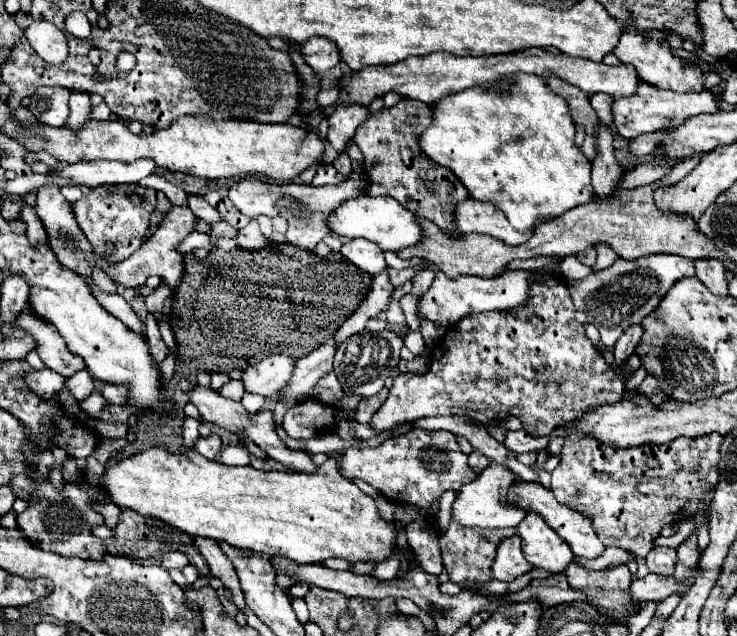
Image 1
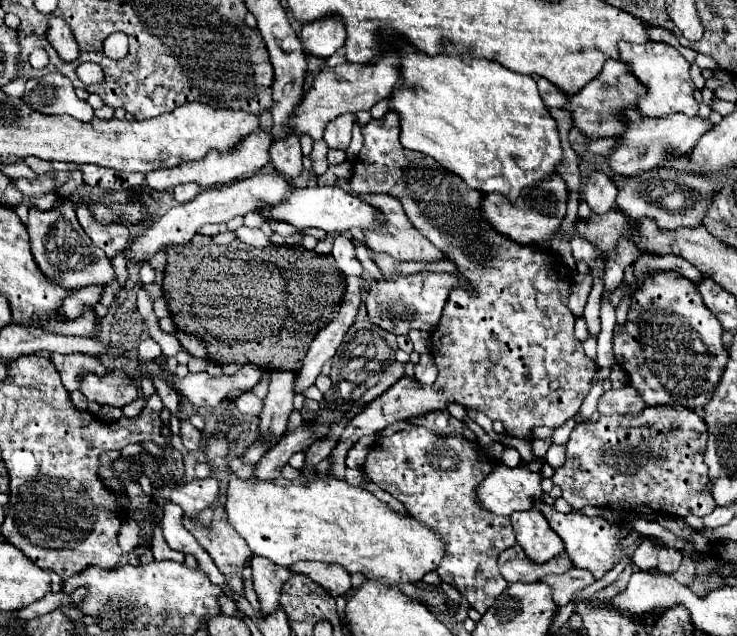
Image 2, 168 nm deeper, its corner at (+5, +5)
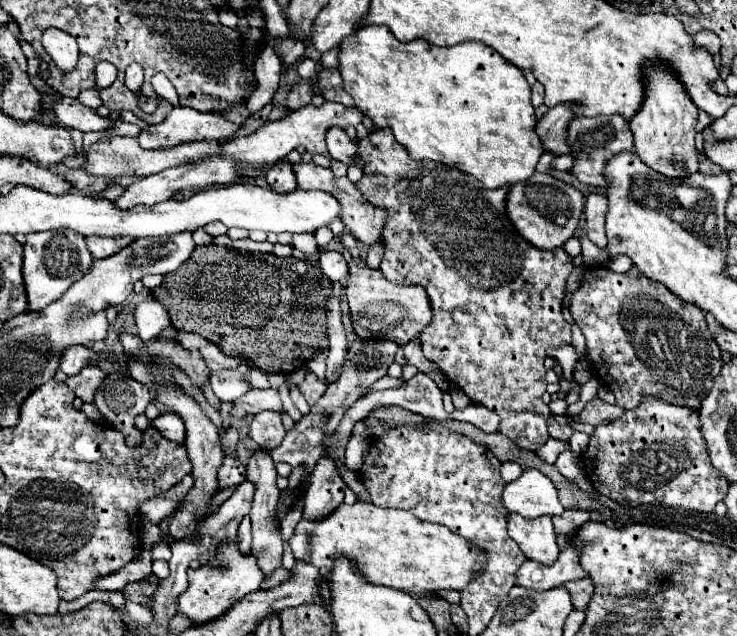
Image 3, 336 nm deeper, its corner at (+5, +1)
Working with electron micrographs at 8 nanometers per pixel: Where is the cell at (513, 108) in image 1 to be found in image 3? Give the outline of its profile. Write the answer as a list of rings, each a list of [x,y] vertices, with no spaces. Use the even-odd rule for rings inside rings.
[[[362,25],[358,27],[350,37],[342,39],[342,45],[338,45],[338,71],[342,75],[342,87],[344,91],[356,101],[358,109],[370,117],[374,121],[376,127],[384,127],[384,117],[388,119],[388,127],[392,129],[394,137],[408,149],[412,159],[434,159],[440,163],[446,163],[450,167],[456,167],[472,177],[476,177],[478,181],[484,183],[484,187],[488,189],[498,189],[502,185],[514,185],[520,181],[526,181],[534,169],[538,159],[542,157],[542,143],[538,141],[538,135],[534,131],[536,125],[536,115],[534,115],[534,107],[530,105],[530,85],[526,83],[522,71],[518,67],[514,67],[512,63],[508,63],[502,55],[494,53],[494,49],[490,49],[488,45],[482,43],[458,43],[454,47],[436,47],[436,45],[428,45],[426,41],[410,41],[410,43],[400,43],[386,25]]]

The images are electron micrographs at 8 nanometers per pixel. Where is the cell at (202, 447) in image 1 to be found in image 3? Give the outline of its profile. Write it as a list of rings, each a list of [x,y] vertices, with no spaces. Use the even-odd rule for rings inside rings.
[[[162,413],[158,415],[154,421],[150,421],[150,425],[154,425],[154,429],[176,443],[184,443],[184,423],[178,419],[178,415],[174,413]]]

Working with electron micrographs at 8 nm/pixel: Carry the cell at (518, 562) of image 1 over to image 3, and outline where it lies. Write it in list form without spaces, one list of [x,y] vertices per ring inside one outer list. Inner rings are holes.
[[[566,547],[560,551],[560,557],[554,565],[526,561],[516,573],[516,585],[534,591],[546,591],[584,577],[588,577],[588,573],[580,565],[580,547]]]

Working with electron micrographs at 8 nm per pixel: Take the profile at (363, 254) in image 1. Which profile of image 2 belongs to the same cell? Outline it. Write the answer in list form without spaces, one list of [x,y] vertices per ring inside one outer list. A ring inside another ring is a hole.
[[[336,237],[334,239],[334,249],[332,249],[332,255],[336,259],[336,265],[342,273],[346,275],[362,275],[364,273],[364,267],[362,263],[356,259],[356,253],[354,253],[354,241],[348,239],[348,237]]]

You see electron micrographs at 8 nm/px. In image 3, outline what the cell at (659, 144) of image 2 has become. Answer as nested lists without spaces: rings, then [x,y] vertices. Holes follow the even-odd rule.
[[[598,115],[598,117],[572,117],[568,123],[568,137],[570,153],[574,155],[574,165],[570,173],[584,185],[594,185],[594,187],[606,187],[606,179],[602,175],[606,161],[612,157],[612,153],[622,153],[622,151],[632,151],[634,141],[632,141],[632,131],[628,127],[628,121],[618,115]]]

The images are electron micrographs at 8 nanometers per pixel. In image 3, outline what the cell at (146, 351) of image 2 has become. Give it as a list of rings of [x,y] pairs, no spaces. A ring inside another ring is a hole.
[[[154,301],[138,303],[134,309],[134,319],[138,327],[138,337],[142,341],[150,341],[158,333],[162,333],[166,327],[170,327],[170,317],[166,309]]]

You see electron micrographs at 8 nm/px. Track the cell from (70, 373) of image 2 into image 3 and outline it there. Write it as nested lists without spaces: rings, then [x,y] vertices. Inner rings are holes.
[[[84,367],[78,375],[68,377],[66,385],[74,391],[74,395],[78,399],[82,399],[84,403],[94,403],[94,395],[98,391],[98,387],[102,385],[106,373],[102,367]]]

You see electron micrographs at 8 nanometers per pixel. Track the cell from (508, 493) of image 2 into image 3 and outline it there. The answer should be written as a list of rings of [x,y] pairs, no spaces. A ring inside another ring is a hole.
[[[528,469],[520,479],[508,483],[502,493],[502,501],[508,511],[520,513],[522,517],[552,517],[564,513],[554,483],[538,469]]]

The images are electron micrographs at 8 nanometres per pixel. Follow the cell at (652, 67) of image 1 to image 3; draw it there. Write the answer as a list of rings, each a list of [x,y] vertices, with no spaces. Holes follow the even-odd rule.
[[[660,61],[646,65],[646,99],[642,109],[632,117],[630,129],[634,135],[634,151],[644,165],[670,179],[684,179],[698,171],[698,153],[694,149],[694,127],[698,109],[688,97],[682,83]]]

